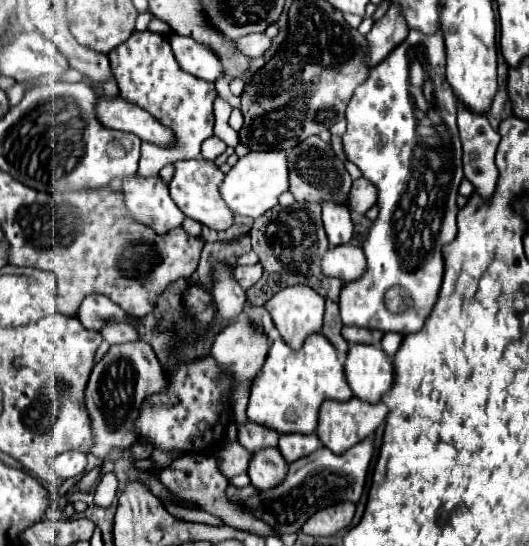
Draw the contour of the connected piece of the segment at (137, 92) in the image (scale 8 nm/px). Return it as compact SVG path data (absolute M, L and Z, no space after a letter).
M133 31L133 35L121 43L119 47L115 47L113 51L107 53L109 57L109 63L111 63L111 71L113 71L113 77L119 85L119 91L121 91L121 97L145 111L149 111L155 119L159 119L163 125L171 127L175 131L175 137L177 137L177 145L175 147L169 147L169 149L163 149L163 147L155 147L151 143L143 143L141 147L141 161L139 161L139 175L143 177L149 177L149 175L157 175L159 169L167 163L175 163L175 161L181 161L181 159L193 159L193 157L199 157L199 147L205 139L213 137L213 101L217 97L217 91L215 91L215 85L209 83L209 81L203 81L203 79L197 79L189 73L185 73L175 57L173 57L173 49L169 45L169 39L165 35L159 35L159 33L153 33L153 31Z

